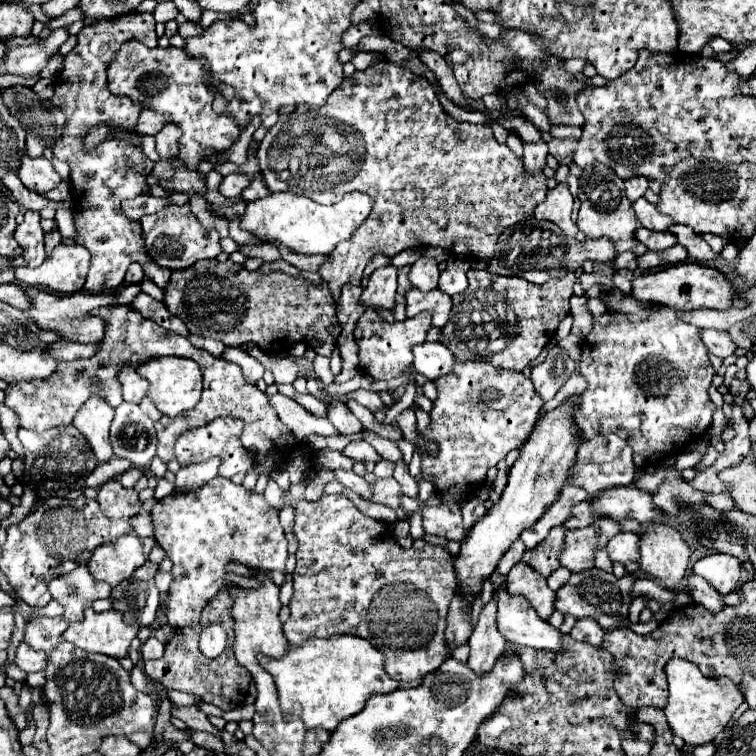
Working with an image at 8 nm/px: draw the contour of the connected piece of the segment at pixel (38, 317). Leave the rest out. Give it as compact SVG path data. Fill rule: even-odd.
M24 287L24 293L30 301L30 309L22 311L26 319L32 319L40 329L56 331L62 339L74 339L80 343L96 343L104 337L106 323L98 317L90 317L90 309L100 305L110 305L114 301L114 295L100 293L100 295L88 295L88 291L78 291L72 295L56 295L50 291L40 291L36 287Z

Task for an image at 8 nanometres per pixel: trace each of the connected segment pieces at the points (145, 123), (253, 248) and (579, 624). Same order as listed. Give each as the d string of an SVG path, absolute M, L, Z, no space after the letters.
M144 109L140 119L138 119L136 131L142 133L142 135L156 135L166 123L168 123L168 119L164 119L164 115L160 115L160 111Z
M238 245L238 249L246 257L258 255L262 261L276 261L276 259L280 259L280 251L274 245Z
M580 619L580 621L576 621L576 625L574 625L574 629L572 629L570 635L572 635L576 641L590 643L590 645L598 647L600 641L602 641L604 631L600 629L600 625L598 625L594 619Z

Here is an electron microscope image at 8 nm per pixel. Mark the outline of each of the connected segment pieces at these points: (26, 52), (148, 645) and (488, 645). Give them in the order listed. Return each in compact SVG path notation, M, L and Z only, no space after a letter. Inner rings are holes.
M68 27L62 29L54 29L44 41L38 41L34 45L28 47L16 47L12 51L8 51L4 65L8 73L14 75L22 75L22 77L34 77L42 71L42 67L48 63L48 59L58 53L60 45L70 37ZM18 53L22 53L18 57Z
M152 635L144 645L142 645L142 659L160 659L164 655L164 645Z
M494 601L482 609L468 645L470 645L468 667L480 675L486 675L506 645L504 635L500 635L496 629L496 603Z

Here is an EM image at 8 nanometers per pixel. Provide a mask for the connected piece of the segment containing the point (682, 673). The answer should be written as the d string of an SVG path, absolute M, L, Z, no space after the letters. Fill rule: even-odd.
M670 659L666 663L666 677L670 683L670 699L664 709L674 735L682 737L688 747L698 747L716 739L728 725L734 711L744 703L744 695L728 677L704 677L700 669L686 659Z

